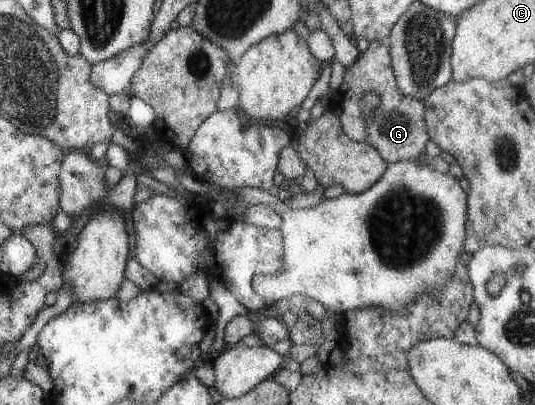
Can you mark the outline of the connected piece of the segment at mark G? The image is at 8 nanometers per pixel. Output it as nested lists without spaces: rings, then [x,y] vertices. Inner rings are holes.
[[[369,43],[365,52],[359,53],[349,68],[344,68],[340,88],[329,100],[328,109],[338,119],[341,133],[348,140],[367,141],[387,164],[413,161],[423,152],[425,144],[430,140],[423,121],[423,104],[400,94],[390,68],[388,46],[385,44]],[[365,89],[374,91],[380,99],[379,107],[374,111],[371,121],[363,121],[358,110],[358,101]]]

